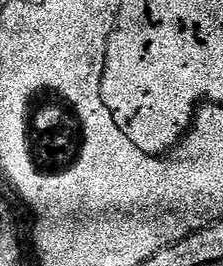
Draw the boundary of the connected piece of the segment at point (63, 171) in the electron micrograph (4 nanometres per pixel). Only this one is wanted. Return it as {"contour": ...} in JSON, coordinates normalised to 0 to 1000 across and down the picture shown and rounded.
{"contour":[[[188,335],[148,376],[112,387],[103,459],[103,530],[121,530],[121,605],[139,605],[139,635],[157,635],[175,665],[300,665],[300,650],[345,654],[354,605],[377,605],[390,575],[390,470],[381,429],[354,421],[354,395],[309,395],[265,353]]]}

